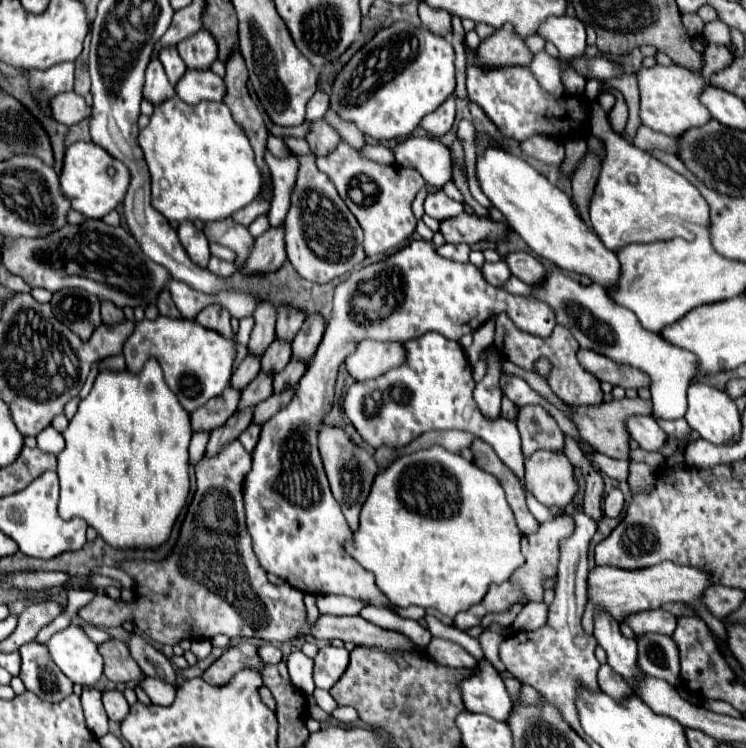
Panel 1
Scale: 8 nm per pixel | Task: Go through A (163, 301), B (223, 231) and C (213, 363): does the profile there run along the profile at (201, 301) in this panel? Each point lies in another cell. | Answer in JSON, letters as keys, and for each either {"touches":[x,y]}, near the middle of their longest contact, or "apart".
{"A":{"touches":[173,301]},"B":"apart","C":{"touches":[187,317]}}

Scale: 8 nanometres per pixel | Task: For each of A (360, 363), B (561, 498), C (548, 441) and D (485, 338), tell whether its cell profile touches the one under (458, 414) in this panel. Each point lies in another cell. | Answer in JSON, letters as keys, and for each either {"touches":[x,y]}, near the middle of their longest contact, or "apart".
{"A":{"touches":[392,368]},"B":{"touches":[523,470]},"C":{"touches":[520,438]},"D":{"touches":[467,359]}}

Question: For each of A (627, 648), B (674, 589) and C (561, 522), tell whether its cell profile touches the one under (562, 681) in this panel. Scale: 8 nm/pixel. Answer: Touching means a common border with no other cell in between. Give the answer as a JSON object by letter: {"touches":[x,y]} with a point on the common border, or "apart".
{"A":{"touches":[595,639]},"B":{"touches":[585,606]},"C":{"touches":[561,541]}}

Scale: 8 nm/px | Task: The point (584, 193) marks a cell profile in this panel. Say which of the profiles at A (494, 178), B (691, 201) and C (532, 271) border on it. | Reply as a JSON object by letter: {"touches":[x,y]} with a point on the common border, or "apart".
{"A":{"touches":[577,211]},"B":{"touches":[593,193]},"C":"apart"}

